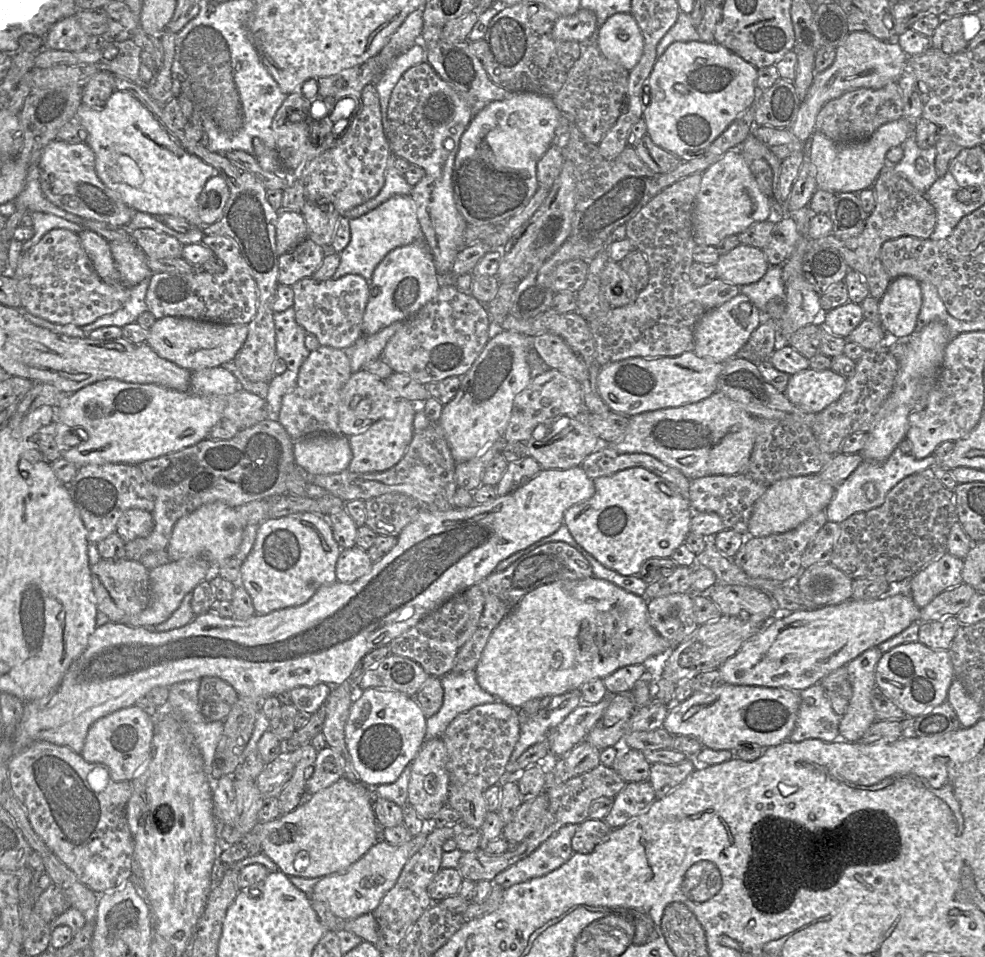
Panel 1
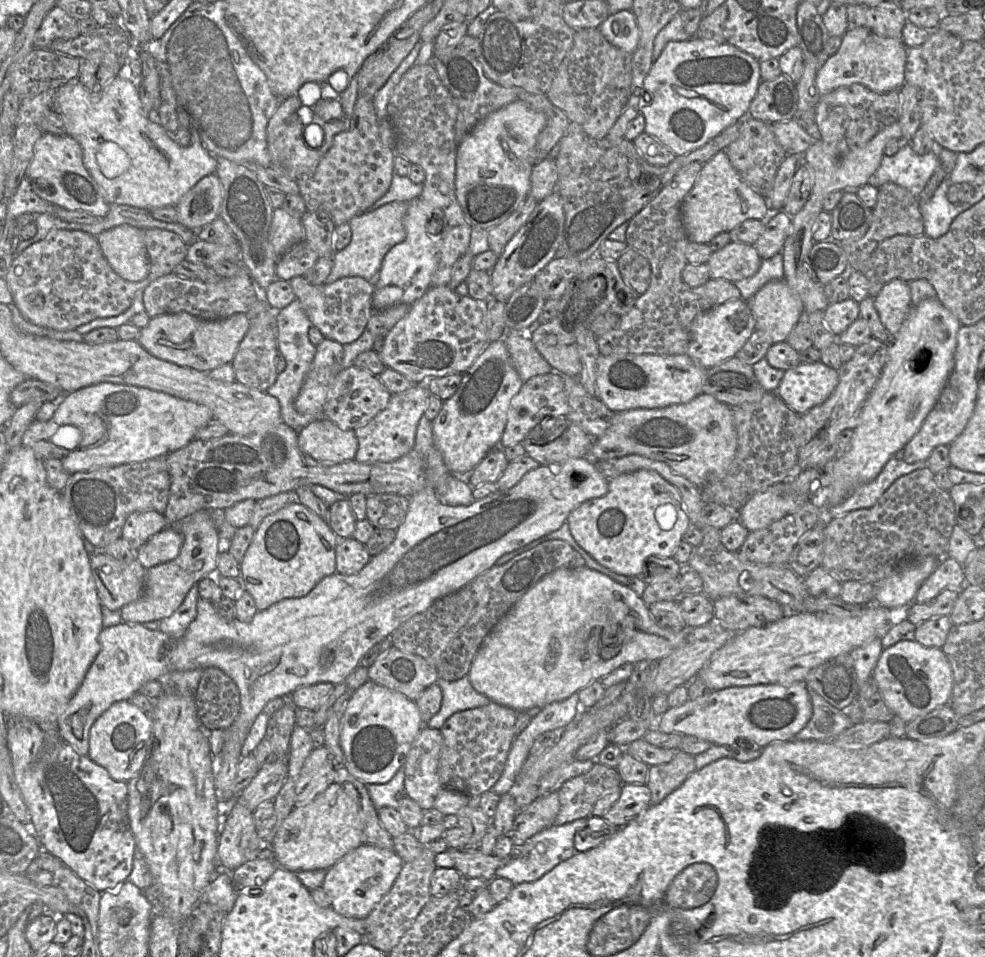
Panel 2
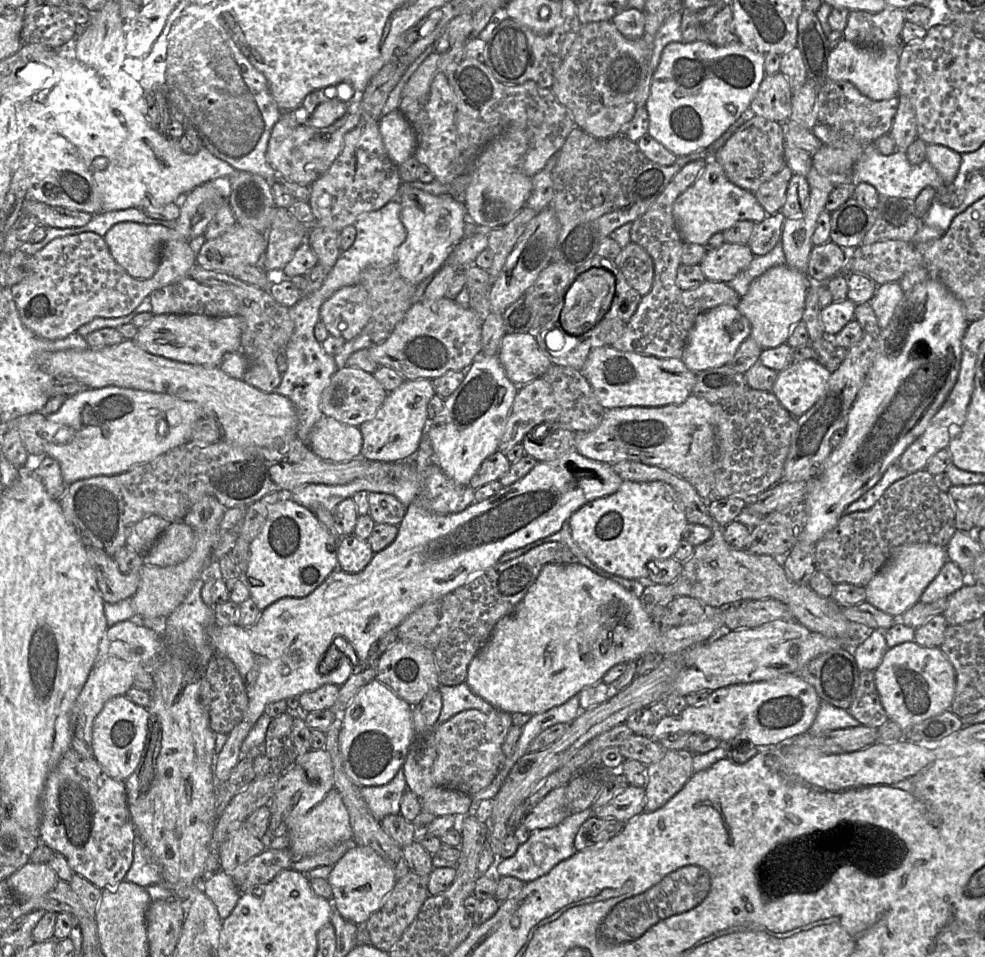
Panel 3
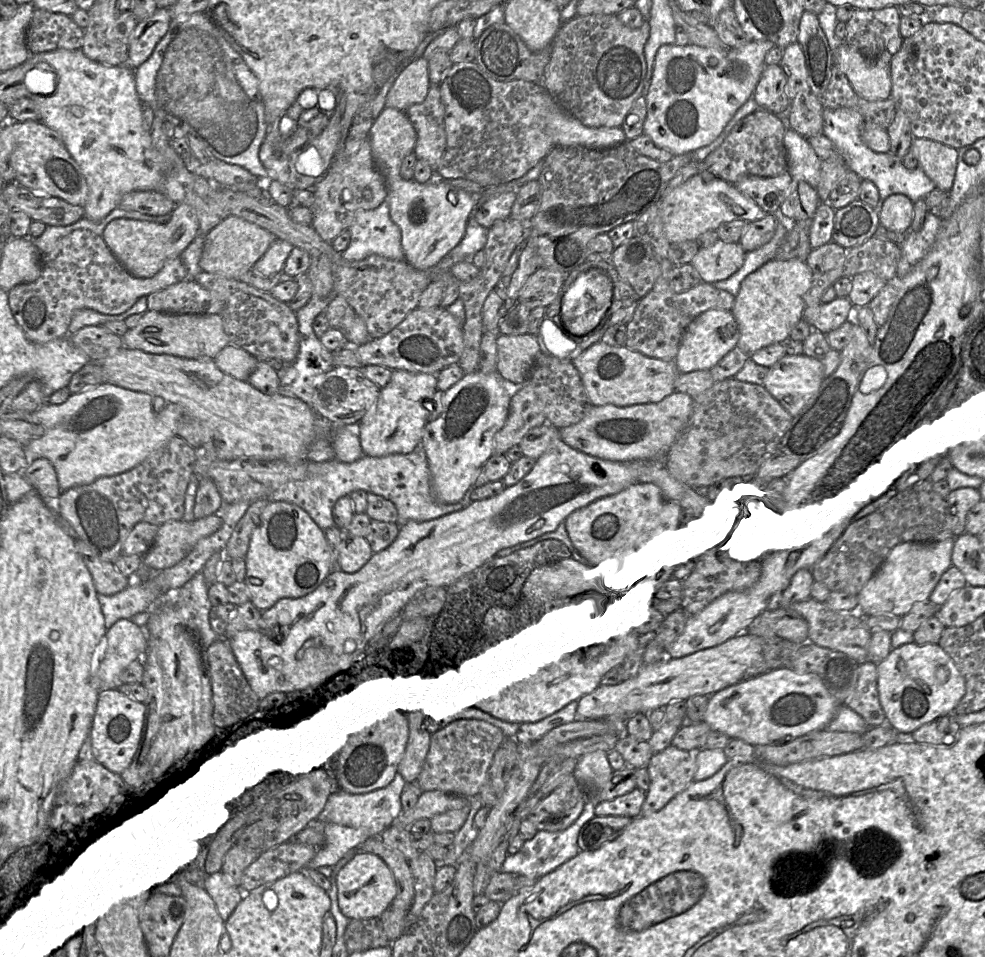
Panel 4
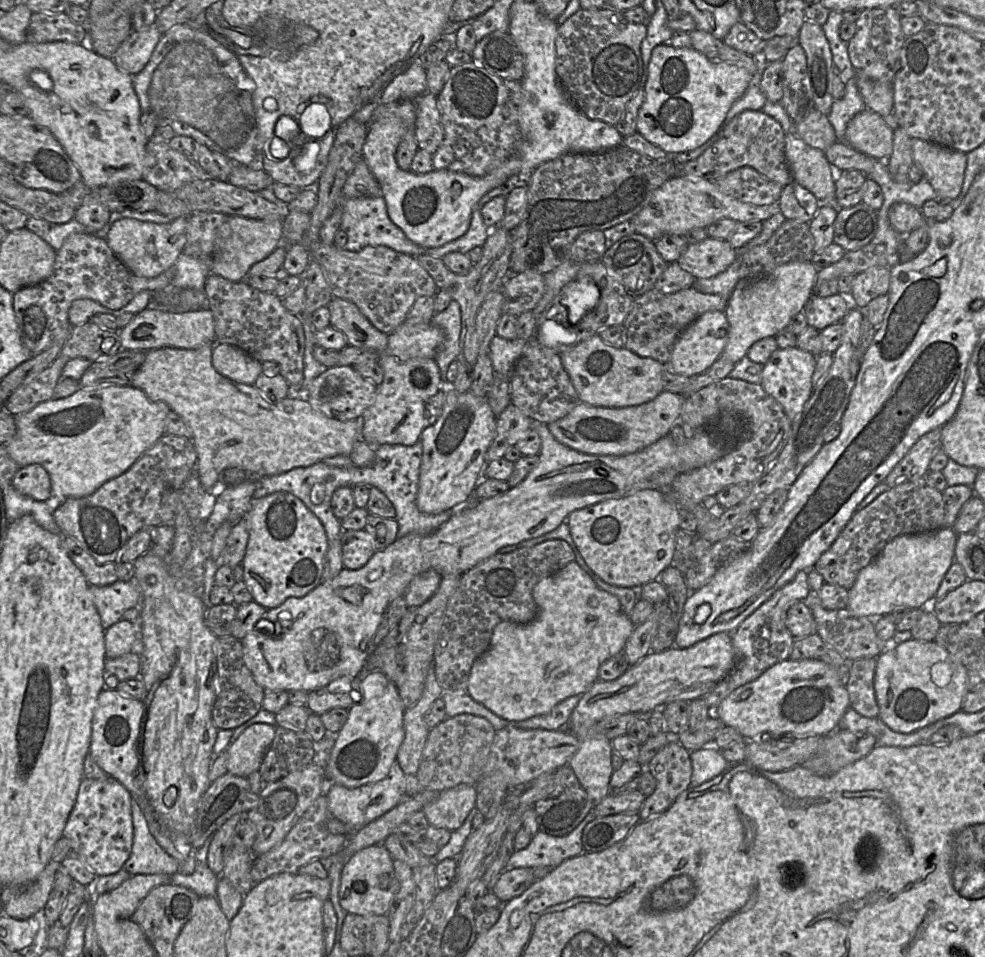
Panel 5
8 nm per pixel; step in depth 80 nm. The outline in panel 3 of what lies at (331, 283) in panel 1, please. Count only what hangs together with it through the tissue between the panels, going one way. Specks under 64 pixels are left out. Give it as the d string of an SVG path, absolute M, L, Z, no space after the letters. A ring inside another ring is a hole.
M361 284L340 288L320 308L320 319L329 334L345 340L361 335L371 317L368 293Z

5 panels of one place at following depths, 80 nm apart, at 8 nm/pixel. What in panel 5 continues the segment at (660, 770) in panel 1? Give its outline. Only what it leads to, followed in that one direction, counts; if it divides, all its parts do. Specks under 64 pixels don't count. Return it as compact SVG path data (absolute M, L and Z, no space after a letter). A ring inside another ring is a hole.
M672 739L656 753L645 768L656 779L656 788L645 798L638 812L641 821L667 810L689 788L692 776L690 751Z

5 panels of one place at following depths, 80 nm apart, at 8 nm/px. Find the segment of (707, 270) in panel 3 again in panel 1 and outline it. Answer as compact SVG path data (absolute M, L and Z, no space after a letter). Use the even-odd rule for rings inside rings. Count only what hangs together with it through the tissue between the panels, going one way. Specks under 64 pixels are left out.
M740 243L729 252L719 255L714 266L717 278L744 286L759 281L770 265L761 249Z

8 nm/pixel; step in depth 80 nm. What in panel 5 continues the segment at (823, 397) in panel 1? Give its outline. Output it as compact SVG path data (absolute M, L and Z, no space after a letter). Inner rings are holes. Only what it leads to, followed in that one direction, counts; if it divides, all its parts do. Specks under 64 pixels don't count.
M798 347L778 348L763 364L760 384L782 406L791 421L802 412L804 405L813 393L811 378L816 366L816 357Z

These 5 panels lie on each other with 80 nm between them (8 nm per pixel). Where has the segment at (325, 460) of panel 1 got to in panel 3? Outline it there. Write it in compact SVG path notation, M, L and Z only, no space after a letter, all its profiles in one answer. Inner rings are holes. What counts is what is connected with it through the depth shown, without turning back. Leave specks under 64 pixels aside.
M323 416L310 432L308 447L323 460L349 462L361 457L361 431L359 427Z

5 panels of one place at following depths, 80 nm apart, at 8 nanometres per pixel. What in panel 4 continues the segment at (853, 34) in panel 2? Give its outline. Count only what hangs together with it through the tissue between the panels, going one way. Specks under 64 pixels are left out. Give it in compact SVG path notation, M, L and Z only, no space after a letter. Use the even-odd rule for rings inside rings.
M844 42L833 52L833 65L848 78L858 96L868 101L891 98L890 67L879 67Z

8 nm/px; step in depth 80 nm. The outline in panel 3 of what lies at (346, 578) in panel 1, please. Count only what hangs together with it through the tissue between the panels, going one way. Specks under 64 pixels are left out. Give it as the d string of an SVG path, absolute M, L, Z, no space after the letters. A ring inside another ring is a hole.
M353 534L344 536L337 547L338 569L345 573L359 573L370 563L374 554L367 541Z

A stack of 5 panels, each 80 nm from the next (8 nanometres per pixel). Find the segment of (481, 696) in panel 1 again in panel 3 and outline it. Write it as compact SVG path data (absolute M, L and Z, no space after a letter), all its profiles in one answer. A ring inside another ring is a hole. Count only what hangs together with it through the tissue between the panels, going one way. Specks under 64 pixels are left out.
M465 682L456 686L439 685L442 695L442 709L436 725L442 724L452 716L469 709L477 709L485 714L495 712L490 703L471 691Z

